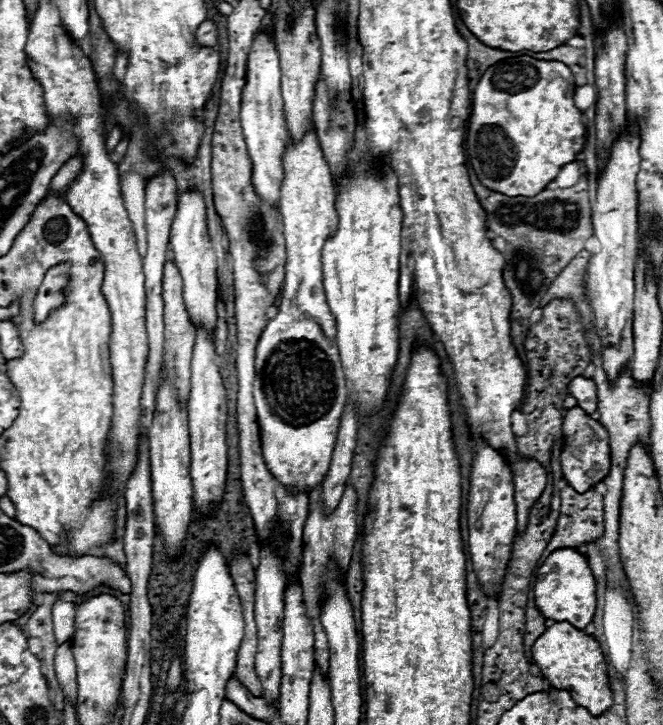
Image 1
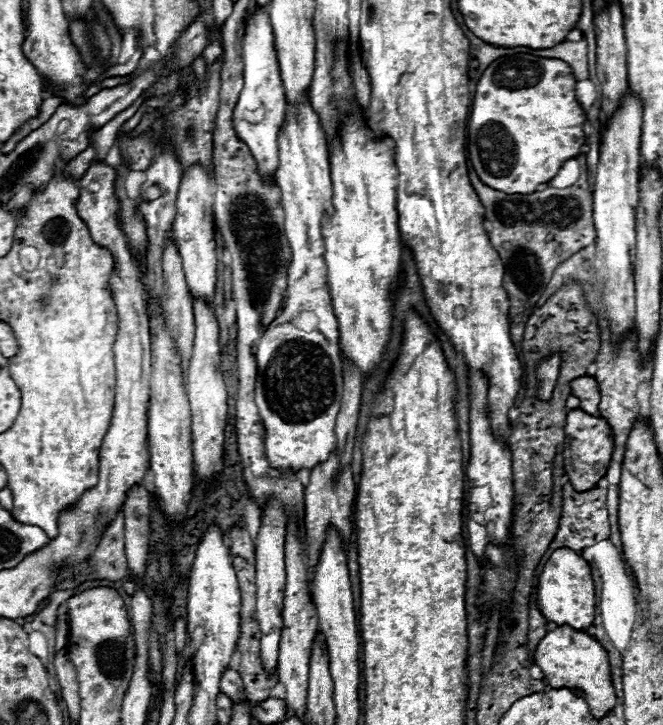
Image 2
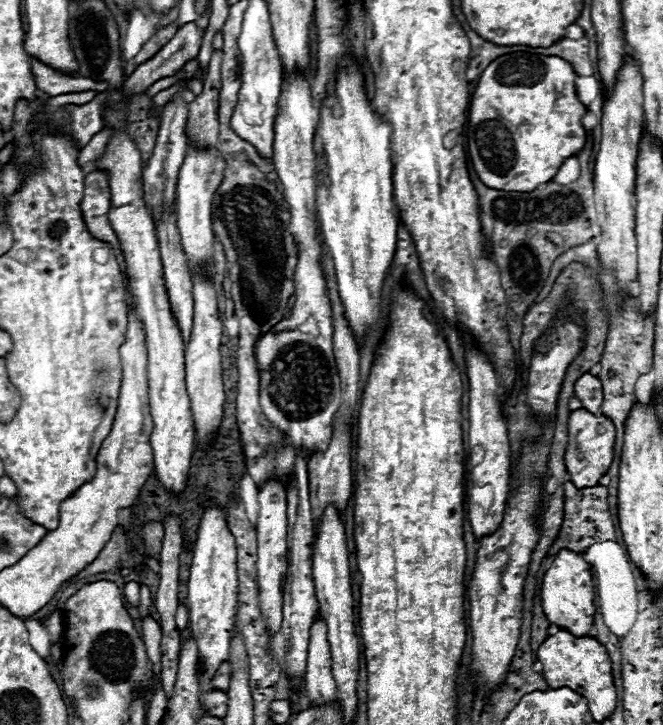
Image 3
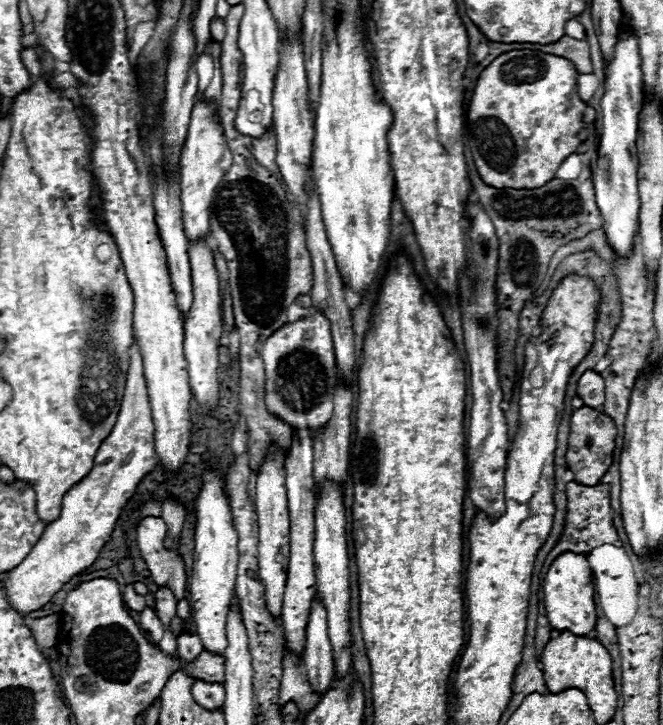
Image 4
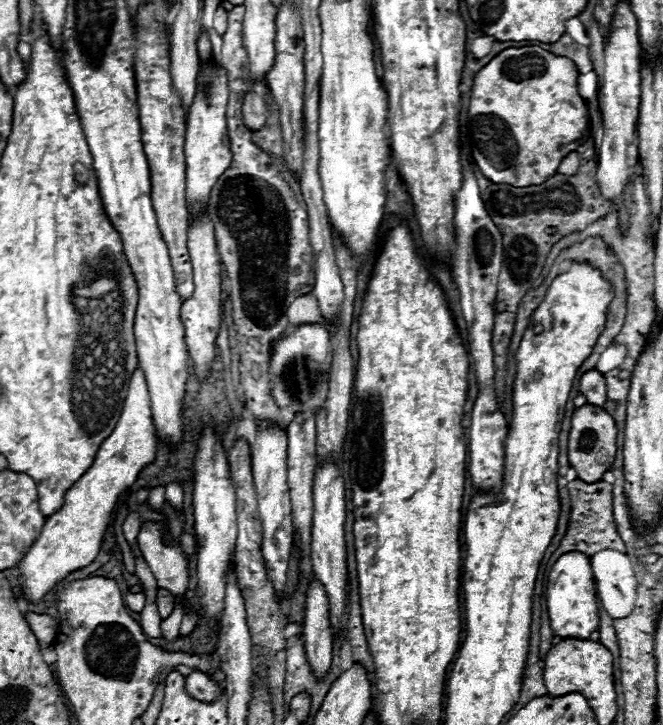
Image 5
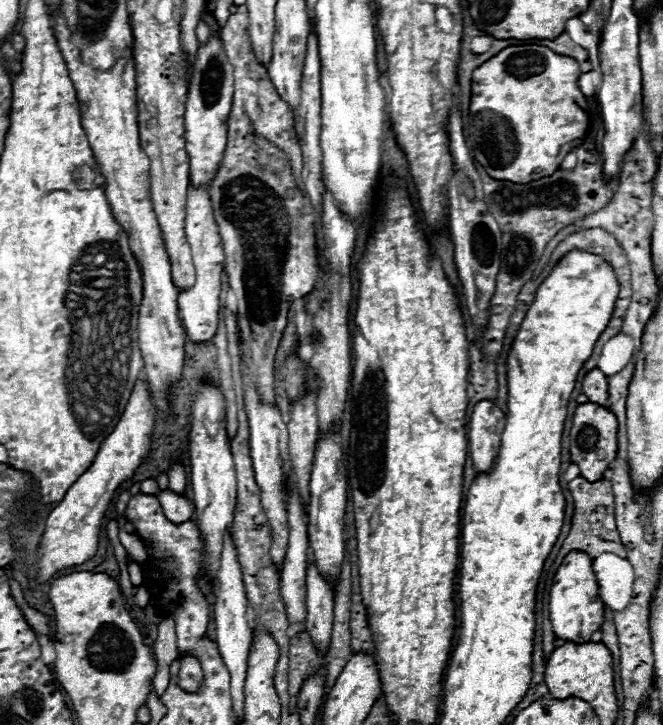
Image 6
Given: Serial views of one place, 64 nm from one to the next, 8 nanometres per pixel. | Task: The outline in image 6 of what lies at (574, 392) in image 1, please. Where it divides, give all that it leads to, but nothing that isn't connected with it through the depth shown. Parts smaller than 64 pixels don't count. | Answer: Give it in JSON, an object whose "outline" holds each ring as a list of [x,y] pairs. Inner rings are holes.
{"outline":[[[598,368],[590,370],[582,380],[582,392],[588,396],[590,402],[604,406],[606,400],[608,400],[608,380],[606,380],[606,376]]]}

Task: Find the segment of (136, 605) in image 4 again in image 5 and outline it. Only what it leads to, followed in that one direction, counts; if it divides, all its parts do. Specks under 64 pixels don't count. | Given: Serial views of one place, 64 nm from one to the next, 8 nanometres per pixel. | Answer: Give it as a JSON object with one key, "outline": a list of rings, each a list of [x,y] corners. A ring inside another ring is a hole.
{"outline":[[[126,592],[124,601],[126,606],[130,608],[130,610],[134,610],[134,612],[140,612],[140,610],[144,608],[146,596],[144,596],[144,592],[140,592],[140,594],[132,594],[132,592]]]}

